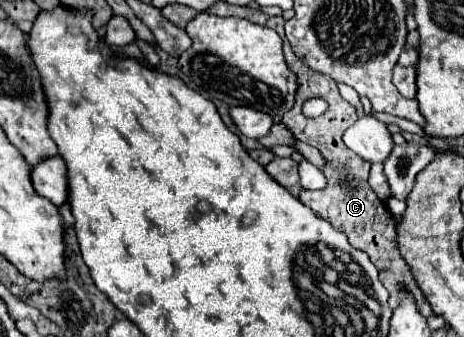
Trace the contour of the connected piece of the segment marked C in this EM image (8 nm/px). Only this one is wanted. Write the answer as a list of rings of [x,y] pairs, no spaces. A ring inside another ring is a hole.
[[[284,41],[282,45],[284,49],[284,57],[286,57],[286,63],[288,67],[296,73],[296,79],[298,79],[298,91],[296,91],[296,103],[294,107],[282,117],[284,125],[294,133],[294,137],[298,141],[304,141],[312,147],[316,147],[322,157],[328,161],[328,165],[324,167],[326,171],[326,177],[328,179],[328,191],[302,191],[300,193],[300,201],[304,205],[308,205],[318,217],[326,219],[334,229],[342,231],[348,235],[348,241],[352,243],[352,247],[356,249],[362,249],[364,253],[368,253],[370,261],[376,265],[378,273],[380,273],[380,281],[382,285],[388,289],[390,293],[390,299],[388,299],[388,305],[390,307],[396,307],[398,303],[398,293],[396,293],[396,287],[400,283],[404,283],[410,293],[414,295],[418,307],[420,307],[420,313],[430,317],[432,315],[432,307],[430,303],[426,301],[422,289],[418,287],[416,279],[412,277],[412,271],[408,267],[408,263],[404,261],[404,257],[400,255],[400,249],[396,245],[396,229],[394,229],[394,219],[390,215],[390,211],[386,209],[386,205],[376,197],[376,193],[370,189],[368,185],[368,171],[370,171],[370,165],[360,159],[354,151],[348,151],[348,147],[344,145],[342,141],[342,135],[344,131],[358,121],[358,113],[356,113],[356,107],[350,105],[348,101],[342,99],[342,95],[338,93],[337,83],[330,77],[330,75],[324,75],[324,73],[316,73],[312,71],[308,65],[304,65],[296,55],[292,55],[290,47],[288,47],[288,41]],[[308,97],[326,97],[330,109],[316,117],[316,119],[308,119],[302,115],[300,107],[302,103],[308,99]]]

